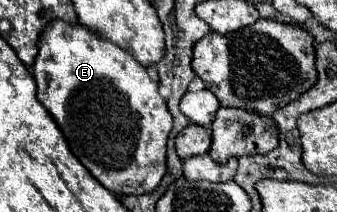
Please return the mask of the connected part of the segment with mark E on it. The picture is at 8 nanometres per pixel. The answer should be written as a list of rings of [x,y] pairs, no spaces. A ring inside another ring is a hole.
[[[57,19],[51,21],[39,37],[33,77],[37,81],[37,99],[63,131],[73,155],[105,189],[117,195],[143,195],[159,185],[167,171],[165,145],[173,119],[165,99],[159,95],[159,85],[149,77],[147,69],[129,55],[129,51],[117,47],[93,29],[85,29],[81,23],[71,25]]]

